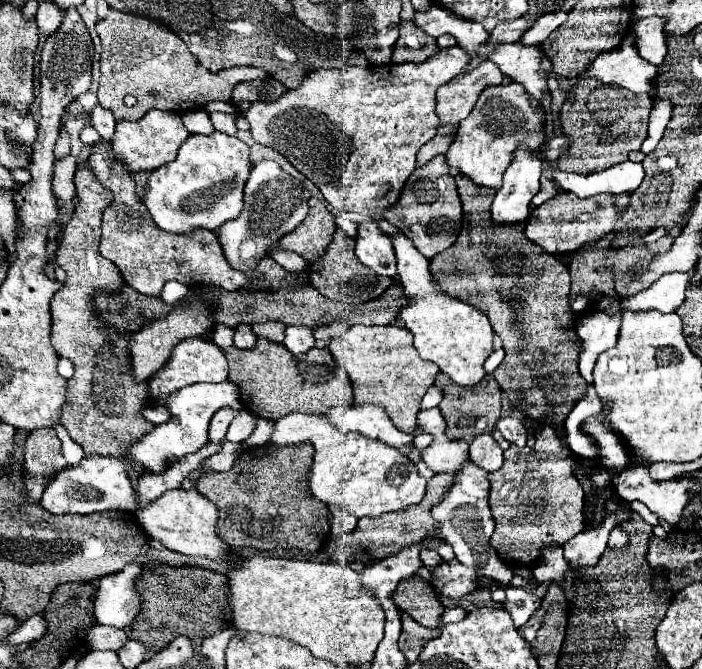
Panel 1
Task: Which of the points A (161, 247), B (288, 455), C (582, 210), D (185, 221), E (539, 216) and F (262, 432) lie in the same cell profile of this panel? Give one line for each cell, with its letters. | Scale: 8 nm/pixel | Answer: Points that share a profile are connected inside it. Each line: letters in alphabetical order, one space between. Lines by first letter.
A
B
C E
D
F

